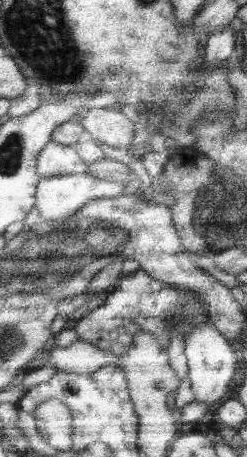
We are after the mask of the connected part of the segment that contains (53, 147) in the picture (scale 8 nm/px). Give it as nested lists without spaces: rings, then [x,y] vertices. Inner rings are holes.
[[[54,138],[40,154],[39,172],[43,178],[82,174],[91,171],[77,144],[63,144]]]

